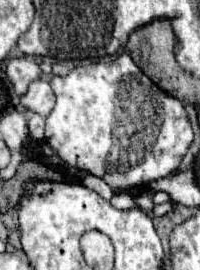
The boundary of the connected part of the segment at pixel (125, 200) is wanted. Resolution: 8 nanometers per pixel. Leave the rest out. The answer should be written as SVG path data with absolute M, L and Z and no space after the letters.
M115 193L113 199L111 199L111 205L117 207L117 209L121 209L121 211L129 211L129 209L137 207L135 201L133 201L133 197L129 193Z

